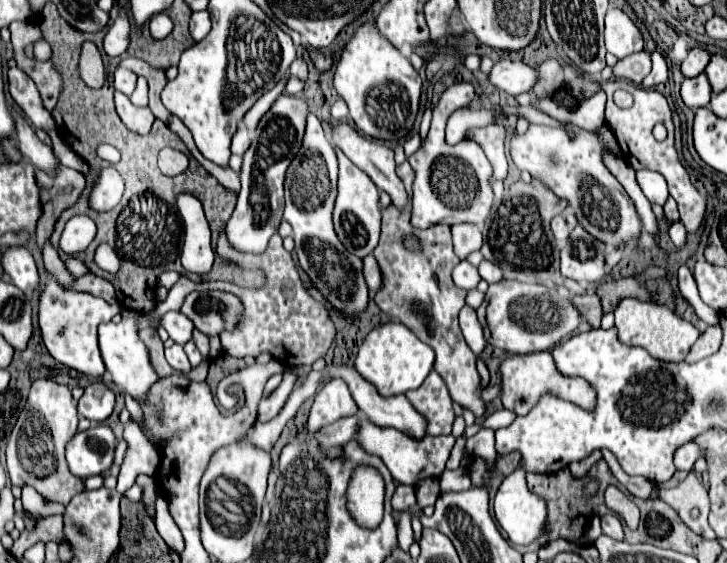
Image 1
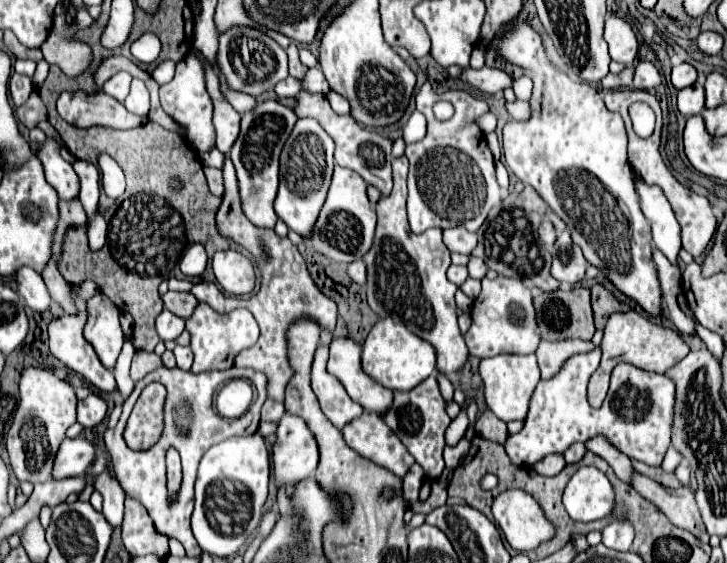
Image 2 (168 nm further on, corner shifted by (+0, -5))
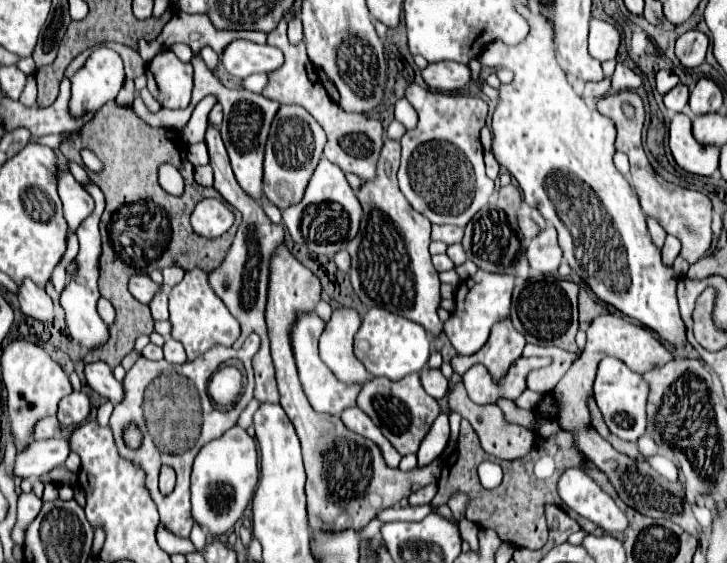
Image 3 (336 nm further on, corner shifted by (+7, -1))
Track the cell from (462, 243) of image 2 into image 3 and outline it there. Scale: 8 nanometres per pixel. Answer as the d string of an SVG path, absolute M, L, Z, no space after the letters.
M432 225L432 239L434 241L444 241L446 245L450 243L460 243L464 235L464 229L456 225Z

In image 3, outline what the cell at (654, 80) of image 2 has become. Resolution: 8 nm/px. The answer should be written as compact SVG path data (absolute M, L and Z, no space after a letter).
M622 63L616 65L616 71L610 81L612 81L612 91L634 91L642 85L642 79Z

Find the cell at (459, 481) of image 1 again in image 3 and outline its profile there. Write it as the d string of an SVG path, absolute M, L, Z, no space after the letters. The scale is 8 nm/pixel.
M410 373L400 381L388 381L384 377L374 377L366 385L362 385L356 405L376 423L376 427L382 431L382 435L388 437L388 441L396 447L400 455L418 451L420 441L426 437L432 421L440 413L436 399L432 399L424 391L418 373Z

